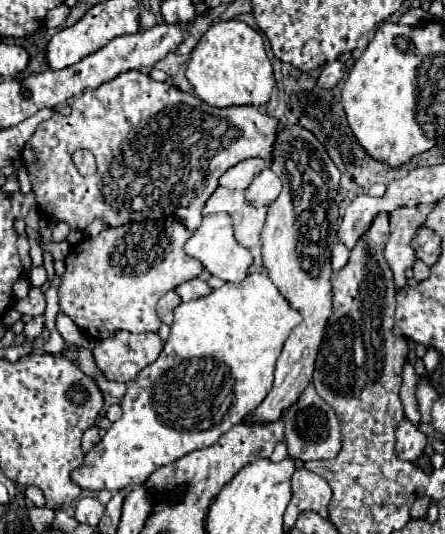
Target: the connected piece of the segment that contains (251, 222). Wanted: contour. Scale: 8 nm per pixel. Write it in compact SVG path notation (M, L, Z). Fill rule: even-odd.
M219 186L203 208L203 214L213 214L213 212L227 212L233 218L235 240L241 246L253 248L261 244L261 230L267 208L249 206L243 198L243 190L229 190Z

